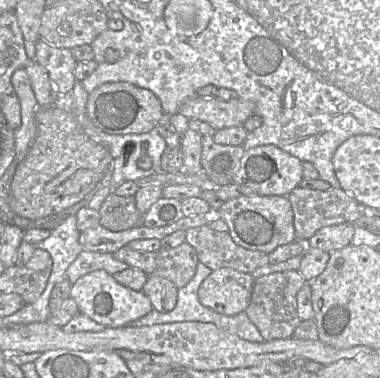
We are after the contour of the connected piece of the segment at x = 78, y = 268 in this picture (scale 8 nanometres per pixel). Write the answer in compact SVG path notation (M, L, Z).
M83 250L70 264L65 277L74 284L80 277L96 270L105 270L114 275L128 267L126 263L117 260L111 253Z

